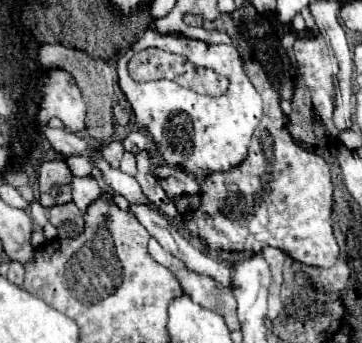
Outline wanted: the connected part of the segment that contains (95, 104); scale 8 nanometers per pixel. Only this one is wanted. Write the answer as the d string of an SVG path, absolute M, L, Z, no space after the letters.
M45 44L39 50L39 62L43 68L65 68L67 72L73 74L73 78L77 80L77 86L83 94L83 100L87 104L87 118L85 118L85 128L89 130L91 138L95 138L97 142L109 142L111 136L115 134L113 130L113 100L111 94L113 92L113 78L115 78L115 68L109 66L103 60L93 60L89 58L85 52L75 50L75 48L65 48L61 44Z

